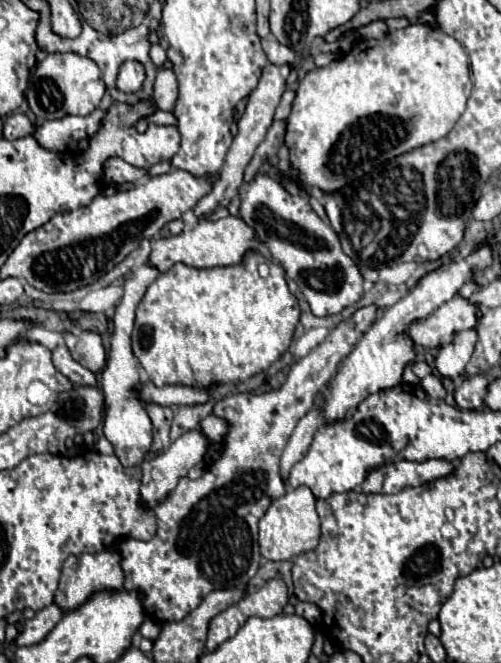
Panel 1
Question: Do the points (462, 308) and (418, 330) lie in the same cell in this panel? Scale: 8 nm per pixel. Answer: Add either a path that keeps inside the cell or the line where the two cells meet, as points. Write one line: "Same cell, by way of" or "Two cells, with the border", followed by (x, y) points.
Same cell, by way of (440, 323)

